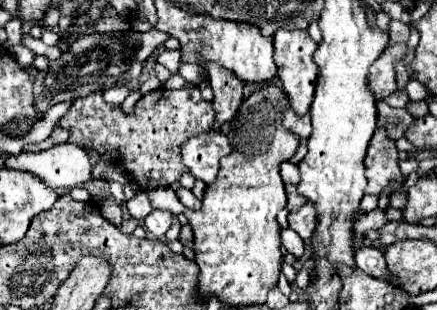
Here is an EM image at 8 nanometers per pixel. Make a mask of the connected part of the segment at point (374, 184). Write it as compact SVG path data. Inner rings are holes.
M376 127L370 147L364 157L364 167L366 167L366 179L368 195L378 195L384 187L388 187L390 181L404 181L406 177L402 175L398 167L398 149L396 141L388 139L384 127Z

